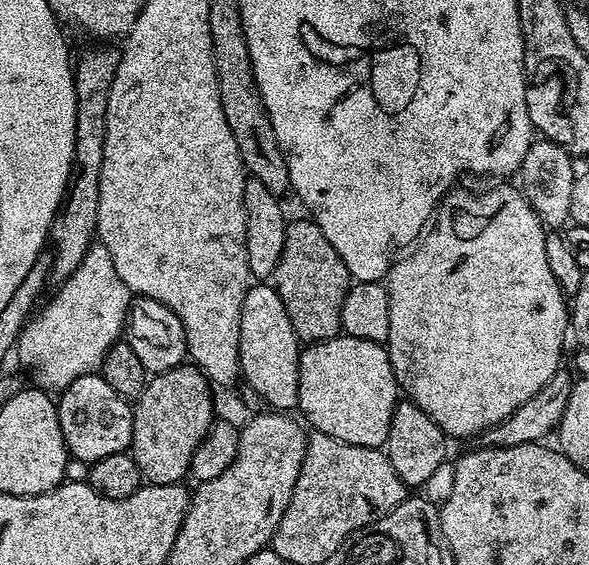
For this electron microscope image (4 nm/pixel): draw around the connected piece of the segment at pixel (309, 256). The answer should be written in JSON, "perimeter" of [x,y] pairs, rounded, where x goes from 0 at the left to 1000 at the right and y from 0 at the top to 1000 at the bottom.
{"perimeter":[[[530,388],[494,389],[486,400],[482,444],[475,444],[475,465],[462,492],[465,512],[496,565],[508,605],[538,607],[555,604],[581,589],[584,529],[591,522],[598,492],[584,458],[570,451],[570,437],[557,430],[550,409]]]}

